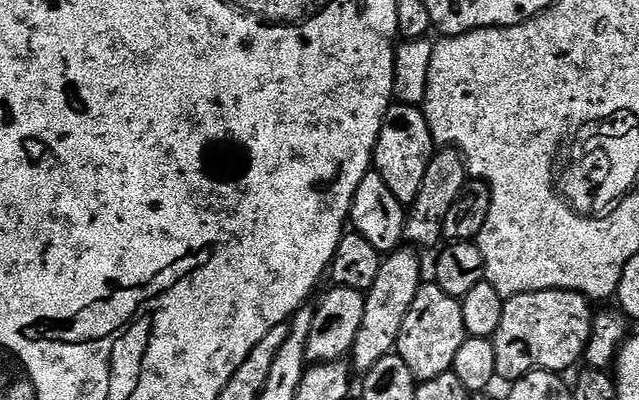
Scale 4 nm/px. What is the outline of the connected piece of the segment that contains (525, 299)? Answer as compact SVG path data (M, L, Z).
M546 289L506 298L501 311L501 327L497 327L493 338L497 351L496 378L510 383L534 369L562 374L563 369L577 364L586 354L592 320L592 302L577 291Z

